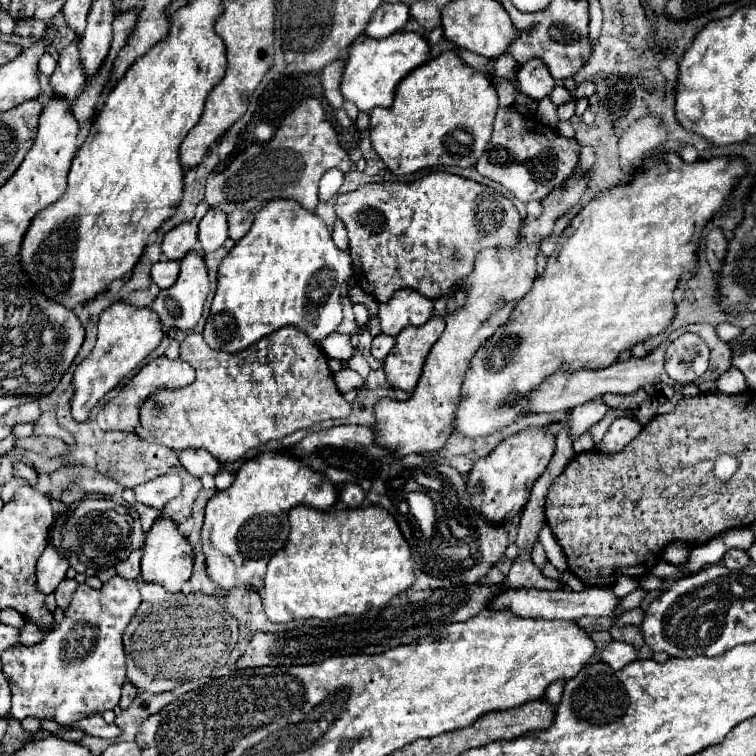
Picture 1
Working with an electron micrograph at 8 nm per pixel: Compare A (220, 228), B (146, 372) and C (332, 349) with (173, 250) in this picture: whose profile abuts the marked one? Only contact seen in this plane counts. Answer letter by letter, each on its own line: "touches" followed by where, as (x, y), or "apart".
A: touches (199, 223)
B: apart
C: apart

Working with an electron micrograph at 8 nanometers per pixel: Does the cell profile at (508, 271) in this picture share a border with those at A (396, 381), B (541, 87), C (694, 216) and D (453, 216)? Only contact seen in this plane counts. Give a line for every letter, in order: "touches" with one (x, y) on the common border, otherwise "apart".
A: touches (431, 348)
B: apart
C: touches (479, 348)
D: touches (479, 252)

